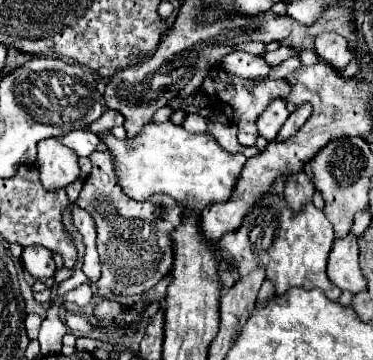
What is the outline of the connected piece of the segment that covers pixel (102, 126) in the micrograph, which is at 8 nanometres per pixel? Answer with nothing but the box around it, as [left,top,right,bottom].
[89,110,125,134]

